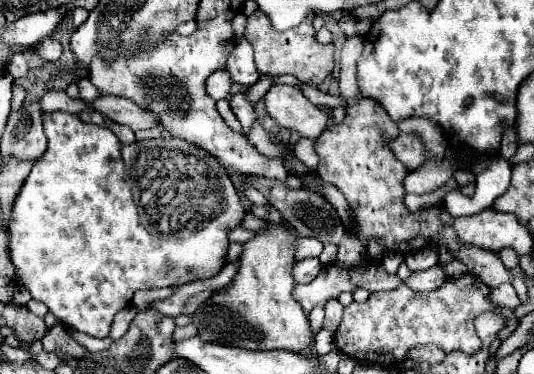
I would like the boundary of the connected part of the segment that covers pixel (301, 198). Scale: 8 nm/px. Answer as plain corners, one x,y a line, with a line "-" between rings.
248,175
248,181
252,187
256,187
284,217
284,221
296,229
300,237
314,237
322,243
340,243
340,239
346,235
344,225
340,223
340,217
336,215
336,209
318,193
306,191
306,189
290,189
282,181
272,181
258,175

